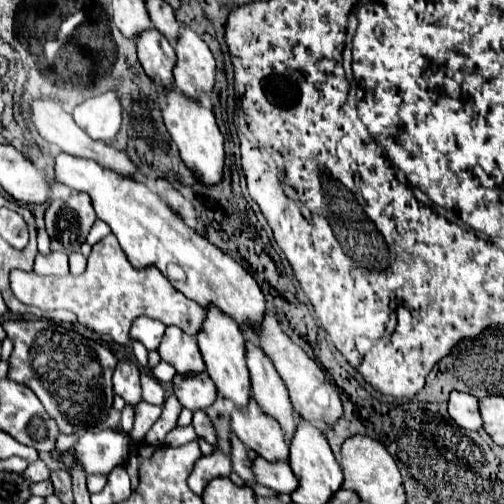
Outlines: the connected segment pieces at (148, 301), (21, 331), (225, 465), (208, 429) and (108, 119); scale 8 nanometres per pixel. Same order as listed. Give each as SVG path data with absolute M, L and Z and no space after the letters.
M107 235L99 243L93 245L89 253L87 269L77 277L53 277L53 275L37 275L33 271L13 271L11 273L11 289L19 301L25 305L39 307L43 311L67 309L75 313L77 321L97 333L111 335L115 343L129 343L129 329L133 321L141 315L159 319L165 325L177 325L181 331L195 335L203 321L203 309L191 299L177 291L166 277L155 268L133 269L125 253L121 253L121 245L117 245L117 237Z
M47 319L5 321L3 327L15 343L9 357L9 379L29 385L35 391L47 413L57 421L61 433L83 435L107 419L113 405L111 375L117 365L113 351Z
M215 449L211 455L203 455L191 475L189 475L189 489L193 493L197 493L199 497L205 491L205 485L215 479L215 477L227 477L231 473L231 463L229 463L229 455L225 455L221 449Z
M197 409L197 411L195 411L195 415L193 415L193 427L195 427L195 431L197 431L199 437L207 439L213 447L217 445L217 433L215 433L215 427L213 427L209 415L207 415L203 409Z
M115 91L89 97L75 107L73 119L93 139L111 141L121 127L121 99Z

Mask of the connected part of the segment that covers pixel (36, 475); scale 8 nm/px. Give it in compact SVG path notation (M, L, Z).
M39 459L37 463L31 463L25 469L25 473L23 473L23 477L29 477L35 483L37 481L43 481L43 479L49 479L49 475L51 475L51 471L49 471L49 467L47 467L47 463L43 459Z

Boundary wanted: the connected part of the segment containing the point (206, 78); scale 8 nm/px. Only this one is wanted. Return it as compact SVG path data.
M181 25L175 53L177 65L173 77L177 89L193 99L203 91L211 91L215 81L215 59L205 41L191 27Z

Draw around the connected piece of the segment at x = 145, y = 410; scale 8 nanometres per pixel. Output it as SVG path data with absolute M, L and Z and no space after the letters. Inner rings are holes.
M142 400L135 406L135 420L133 429L129 433L132 441L140 442L145 438L147 432L159 419L162 413L162 407L151 405Z

